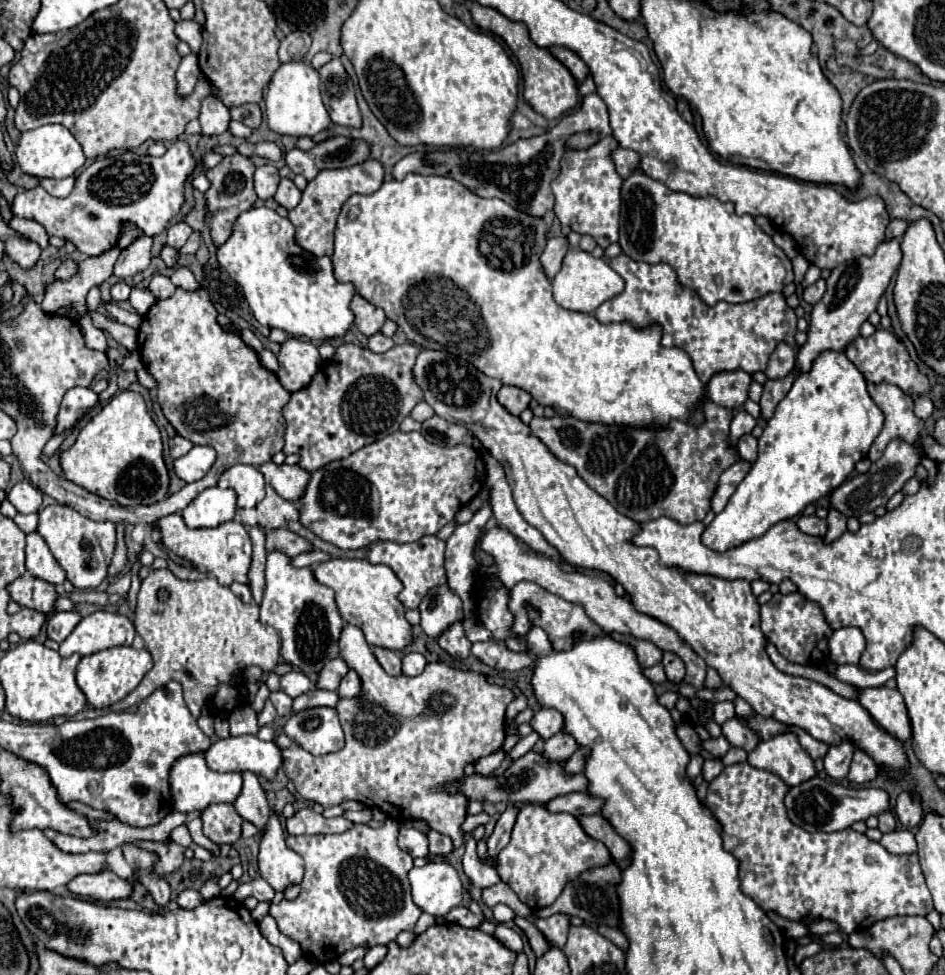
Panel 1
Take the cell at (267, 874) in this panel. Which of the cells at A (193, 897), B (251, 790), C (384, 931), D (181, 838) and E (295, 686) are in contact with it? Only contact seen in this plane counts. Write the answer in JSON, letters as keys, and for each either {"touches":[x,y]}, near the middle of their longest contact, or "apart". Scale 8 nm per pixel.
{"A":"apart","B":{"touches":[267,821]},"C":{"touches":[296,853]},"D":"apart","E":"apart"}

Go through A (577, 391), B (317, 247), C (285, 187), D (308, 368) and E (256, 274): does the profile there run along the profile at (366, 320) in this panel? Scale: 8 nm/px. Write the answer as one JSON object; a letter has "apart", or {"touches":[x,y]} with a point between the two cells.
{"A":{"touches":[373,304]},"B":"apart","C":"apart","D":"apart","E":{"touches":[351,309]}}

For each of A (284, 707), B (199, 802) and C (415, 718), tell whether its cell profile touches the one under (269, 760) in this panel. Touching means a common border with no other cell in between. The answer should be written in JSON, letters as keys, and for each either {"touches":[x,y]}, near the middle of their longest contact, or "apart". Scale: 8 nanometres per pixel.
{"A":"apart","B":{"touches":[217,771]},"C":{"touches":[282,757]}}

